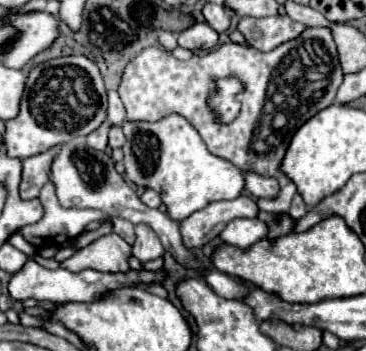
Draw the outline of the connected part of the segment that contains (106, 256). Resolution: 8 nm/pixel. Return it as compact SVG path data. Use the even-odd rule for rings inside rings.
M107 234L61 262L61 268L67 268L71 272L81 272L87 268L113 274L129 272L129 258L131 246L117 234Z

